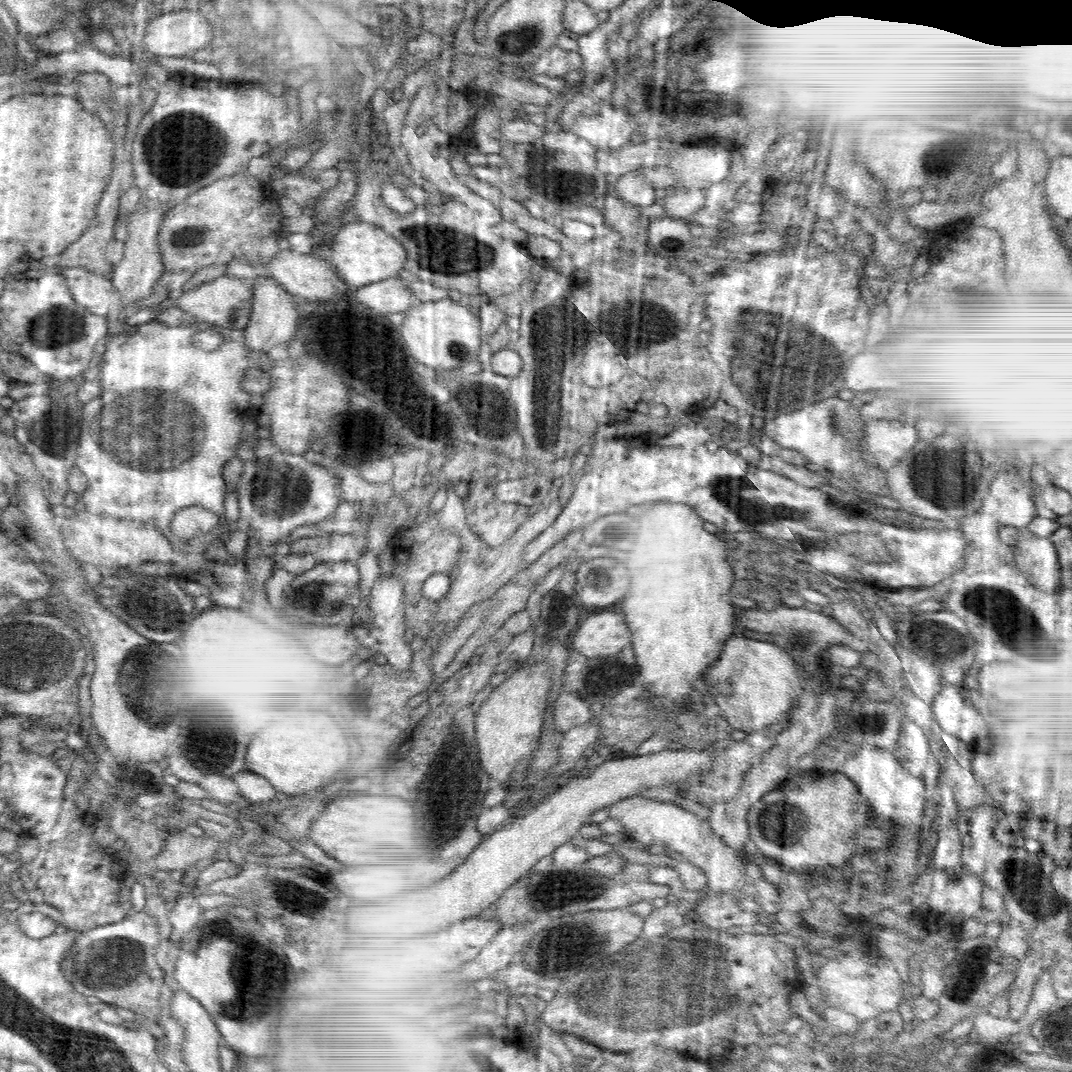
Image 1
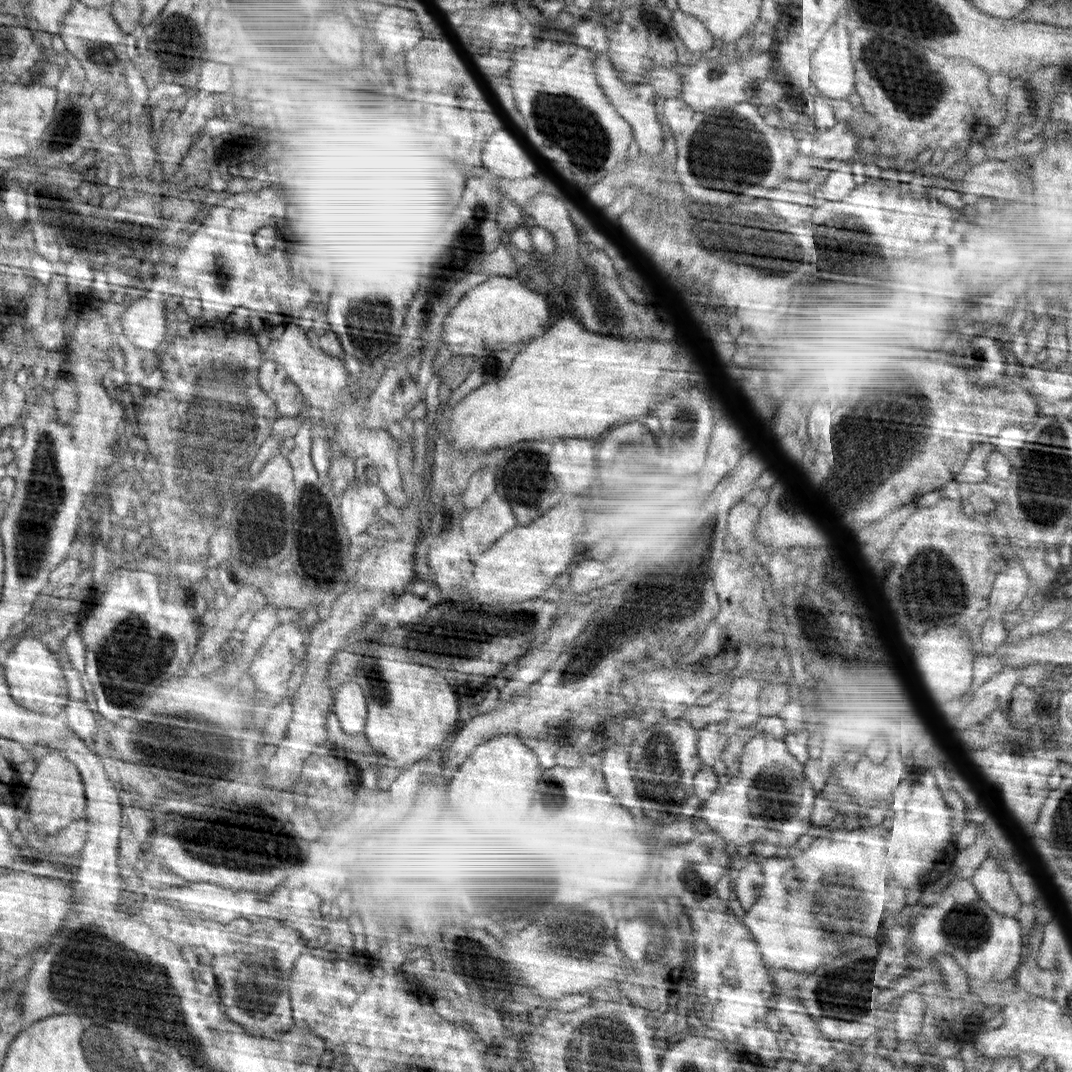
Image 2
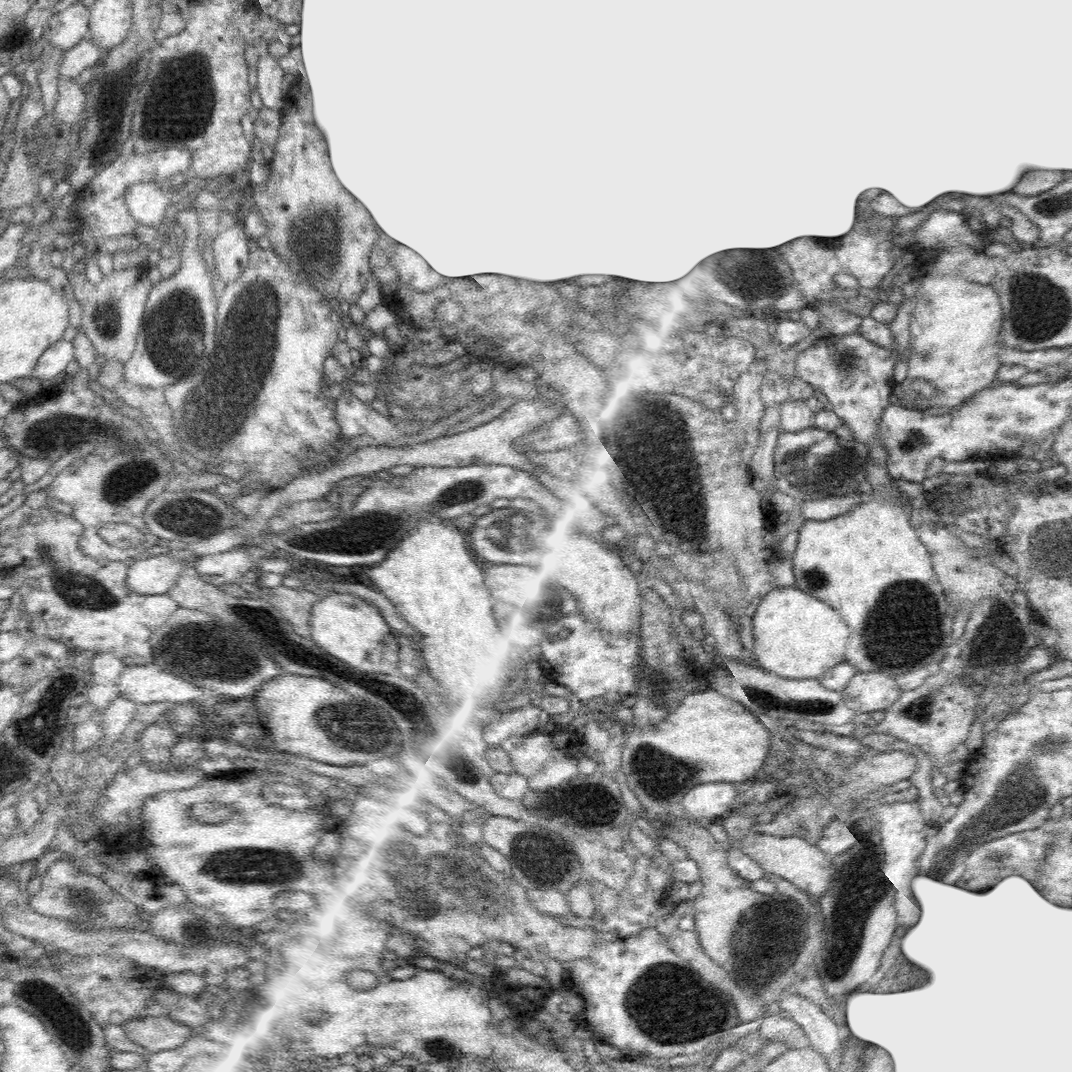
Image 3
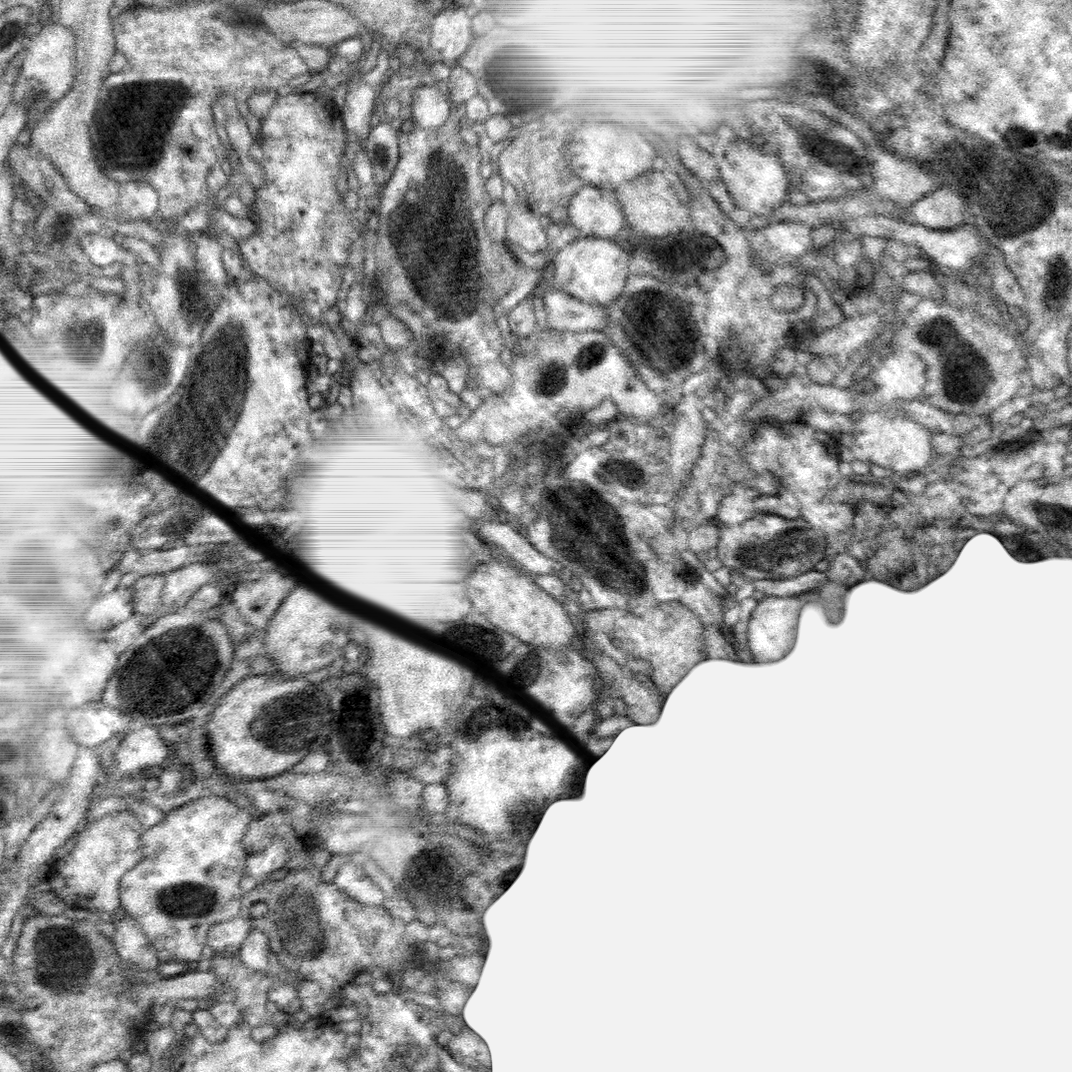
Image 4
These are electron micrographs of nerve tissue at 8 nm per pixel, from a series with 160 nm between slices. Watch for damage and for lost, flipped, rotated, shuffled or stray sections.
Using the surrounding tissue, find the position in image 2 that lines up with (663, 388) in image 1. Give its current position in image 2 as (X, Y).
(803, 440)

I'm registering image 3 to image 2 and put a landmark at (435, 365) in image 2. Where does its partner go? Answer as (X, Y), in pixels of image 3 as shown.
(413, 685)

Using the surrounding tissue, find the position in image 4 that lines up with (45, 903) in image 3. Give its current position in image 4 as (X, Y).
(20, 949)

